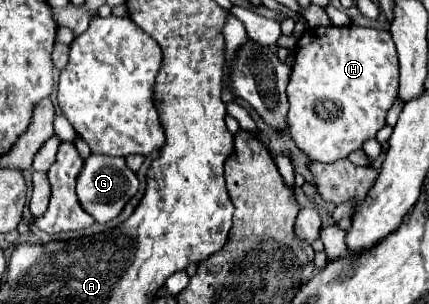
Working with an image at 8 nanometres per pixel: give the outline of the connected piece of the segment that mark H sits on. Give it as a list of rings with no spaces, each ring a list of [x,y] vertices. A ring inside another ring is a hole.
[[[327,25],[307,29],[297,41],[295,61],[287,85],[289,95],[289,135],[295,145],[311,159],[321,163],[333,163],[359,149],[367,139],[385,125],[387,111],[397,99],[399,85],[399,61],[391,35],[387,31],[357,27],[357,25]]]

